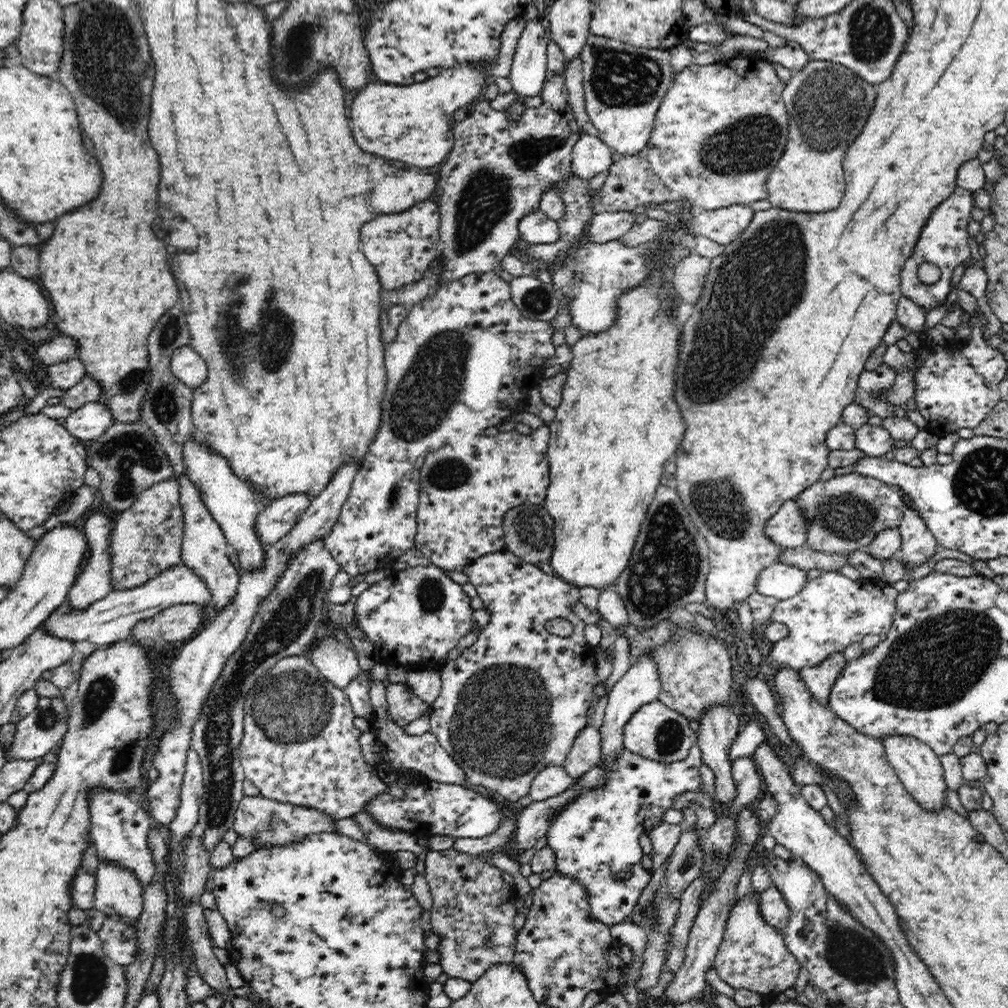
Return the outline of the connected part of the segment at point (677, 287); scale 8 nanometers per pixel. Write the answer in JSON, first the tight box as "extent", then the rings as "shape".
{"extent":[670,253,711,305],"shape":[[[693,253],[674,264],[670,274],[672,288],[681,303],[694,305],[703,292],[711,258]]]}

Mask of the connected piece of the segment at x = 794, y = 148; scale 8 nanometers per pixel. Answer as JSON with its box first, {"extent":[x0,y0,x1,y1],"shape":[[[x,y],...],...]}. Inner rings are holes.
{"extent":[767,59,877,212],"shape":[[[811,59],[802,70],[793,72],[782,90],[790,126],[790,138],[777,166],[767,181],[767,199],[772,207],[792,212],[826,212],[834,210],[844,196],[842,160],[848,145],[862,132],[874,106],[877,90],[855,72],[837,62]]]}

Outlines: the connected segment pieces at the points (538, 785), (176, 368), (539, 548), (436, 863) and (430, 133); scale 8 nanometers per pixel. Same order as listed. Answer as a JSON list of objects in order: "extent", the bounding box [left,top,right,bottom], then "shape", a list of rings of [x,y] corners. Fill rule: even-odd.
[{"extent":[529,766,575,802],"shape":[[[547,766],[534,781],[529,790],[532,800],[536,802],[565,793],[566,790],[574,786],[575,781],[563,770],[561,766]]]},{"extent":[170,344,206,390],"shape":[[[189,344],[172,353],[170,366],[174,376],[192,390],[206,382],[206,361]]]},{"extent":[503,504,554,564],"shape":[[[520,504],[503,516],[505,549],[528,564],[548,562],[554,552],[553,520],[544,505]]]},{"extent":[424,850,517,982],"shape":[[[454,850],[427,852],[424,862],[424,876],[433,898],[430,914],[431,933],[438,936],[439,964],[450,978],[476,982],[492,965],[512,963],[516,952],[517,930],[514,918],[517,908],[514,905],[515,889],[502,877],[503,871],[488,863],[480,856]]]},{"extent":[348,56,497,171],"shape":[[[497,56],[490,64],[462,62],[408,86],[382,82],[365,85],[348,108],[351,131],[357,145],[384,160],[390,158],[406,162],[406,165],[421,171],[442,165],[454,144],[454,125],[457,122],[452,114],[472,103],[474,98],[478,99],[480,92],[493,80],[491,68],[496,61]]]}]

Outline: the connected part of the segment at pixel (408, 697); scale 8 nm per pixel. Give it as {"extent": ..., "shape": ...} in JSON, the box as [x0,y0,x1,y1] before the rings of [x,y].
{"extent":[385,683,431,728],"shape":[[[388,683],[385,693],[388,704],[385,718],[390,719],[397,727],[403,728],[412,720],[429,713],[431,708],[407,685]]]}

